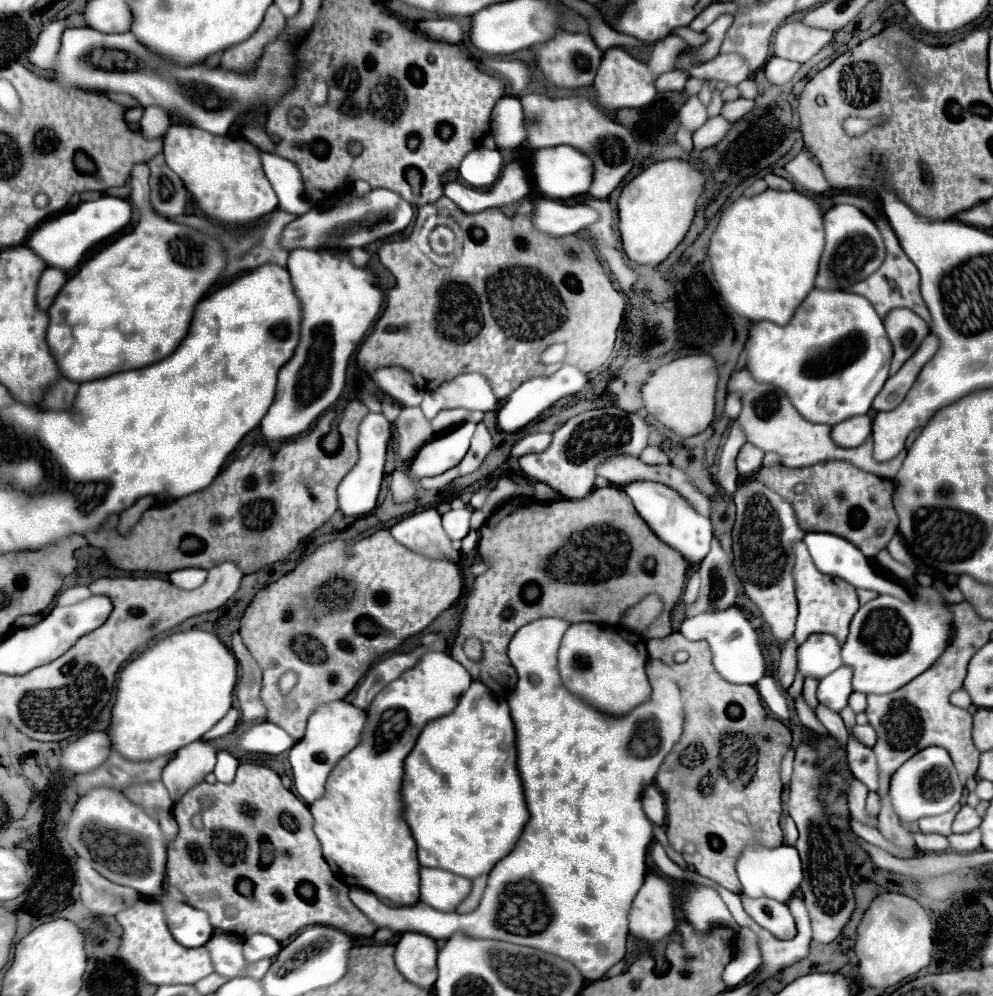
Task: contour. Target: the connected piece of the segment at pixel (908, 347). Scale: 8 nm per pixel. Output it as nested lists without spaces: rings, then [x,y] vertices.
[[[895,308],[891,310],[885,320],[887,336],[893,344],[893,360],[891,360],[891,372],[895,374],[901,364],[919,348],[921,340],[929,334],[929,326],[923,318],[919,318],[915,312],[907,308]]]

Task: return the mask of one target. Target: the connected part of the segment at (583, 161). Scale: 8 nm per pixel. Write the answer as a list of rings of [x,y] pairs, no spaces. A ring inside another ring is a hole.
[[[555,146],[555,148],[533,150],[529,172],[533,174],[533,182],[543,196],[553,200],[569,200],[569,198],[587,194],[587,188],[593,176],[593,166],[591,166],[591,160],[579,150],[571,146]]]

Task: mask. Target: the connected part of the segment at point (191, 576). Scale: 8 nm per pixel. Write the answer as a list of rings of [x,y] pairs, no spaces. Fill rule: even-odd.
[[[183,568],[183,570],[169,574],[169,580],[177,588],[183,588],[183,590],[193,590],[193,588],[201,586],[205,582],[205,578],[207,578],[207,570],[201,570],[201,568]]]

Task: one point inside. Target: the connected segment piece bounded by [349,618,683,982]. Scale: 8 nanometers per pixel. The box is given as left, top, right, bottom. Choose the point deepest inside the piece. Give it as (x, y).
(581, 858)

